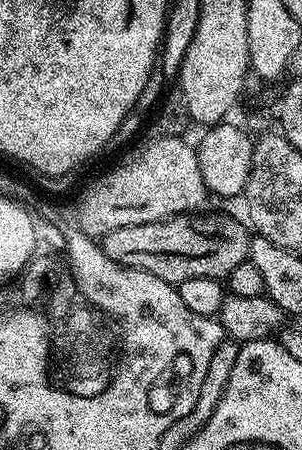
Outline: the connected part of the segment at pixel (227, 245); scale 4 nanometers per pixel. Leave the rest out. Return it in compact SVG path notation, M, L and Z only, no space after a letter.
M204 213L177 214L162 222L118 228L103 235L106 256L118 264L145 270L173 284L191 278L227 279L228 274L248 258L249 227L243 221L240 223L238 219L227 218L224 214Z

